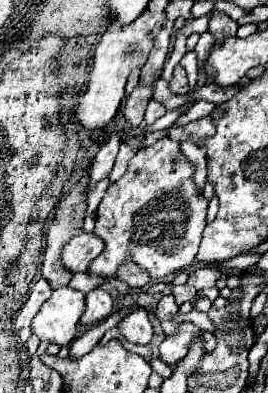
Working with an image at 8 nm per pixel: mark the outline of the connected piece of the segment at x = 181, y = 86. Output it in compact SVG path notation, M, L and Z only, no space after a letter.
M181 65L175 67L173 71L173 77L169 81L169 87L173 93L177 95L187 95L189 93L189 83L187 83L187 75L185 75L185 69Z

